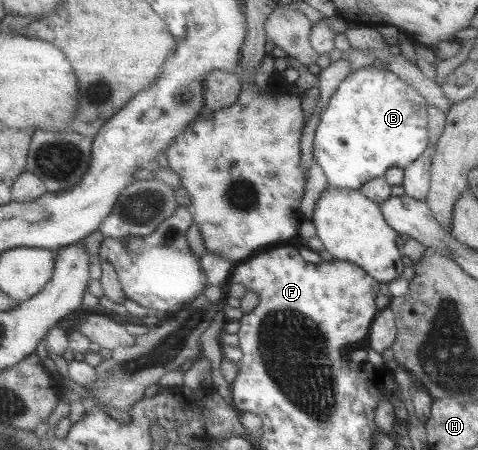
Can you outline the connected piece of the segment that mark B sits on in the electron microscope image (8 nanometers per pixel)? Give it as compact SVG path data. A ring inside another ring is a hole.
M374 63L350 71L331 94L325 109L319 113L313 134L312 156L325 175L327 188L357 190L373 178L384 177L385 170L390 166L402 169L409 166L428 145L427 105L417 90L389 69L377 69Z

